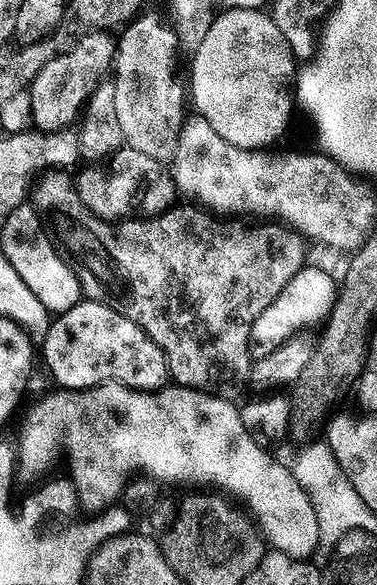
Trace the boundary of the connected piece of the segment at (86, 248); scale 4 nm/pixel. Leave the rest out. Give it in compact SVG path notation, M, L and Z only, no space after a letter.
M47 169L38 176L33 187L33 206L36 213L42 218L42 224L46 228L48 238L51 239L53 249L80 282L83 299L92 299L101 305L109 305L109 309L121 313L121 317L129 317L129 321L136 323L161 348L163 356L167 358L168 376L178 386L188 387L194 391L204 391L206 395L216 395L222 399L238 400L238 395L242 393L243 387L245 391L251 377L253 362L251 326L253 321L257 321L261 309L273 305L277 293L281 293L281 289L285 289L285 285L289 285L289 281L293 281L293 277L305 266L306 259L303 259L307 255L306 249L303 248L305 240L298 231L278 221L244 221L239 217L223 218L199 205L187 205L191 207L172 205L170 209L154 217L132 217L122 221L102 219L92 214L85 205L85 201L81 201L81 197L75 191L72 176L63 169Z

